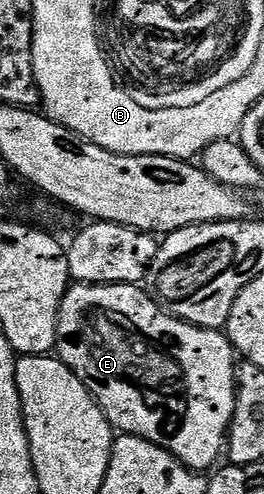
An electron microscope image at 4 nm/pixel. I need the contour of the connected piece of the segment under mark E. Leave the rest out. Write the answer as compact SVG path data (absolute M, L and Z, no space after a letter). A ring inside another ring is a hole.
M74 283L73 286L67 290L66 295L62 298L62 304L60 305L60 313L58 314L58 346L56 348L57 358L61 359L64 365L68 365L68 369L72 369L72 373L76 373L76 377L80 377L80 381L84 381L84 385L92 392L95 401L100 405L100 409L106 415L106 420L110 422L110 426L117 429L124 435L135 435L141 439L147 439L152 441L156 445L160 445L166 451L170 451L175 457L180 460L186 467L189 467L191 471L197 471L199 473L209 472L209 467L217 461L218 458L223 458L224 452L228 447L228 436L230 433L230 422L234 416L234 410L236 409L236 397L238 396L238 367L234 359L236 360L236 352L234 346L226 338L225 334L221 330L213 331L212 329L204 329L203 327L197 327L191 323L186 323L182 319L177 319L175 315L171 315L169 311L165 310L161 303L154 298L153 294L147 293L145 290L142 292L141 286L132 283L113 283L112 285L96 285L95 283Z

